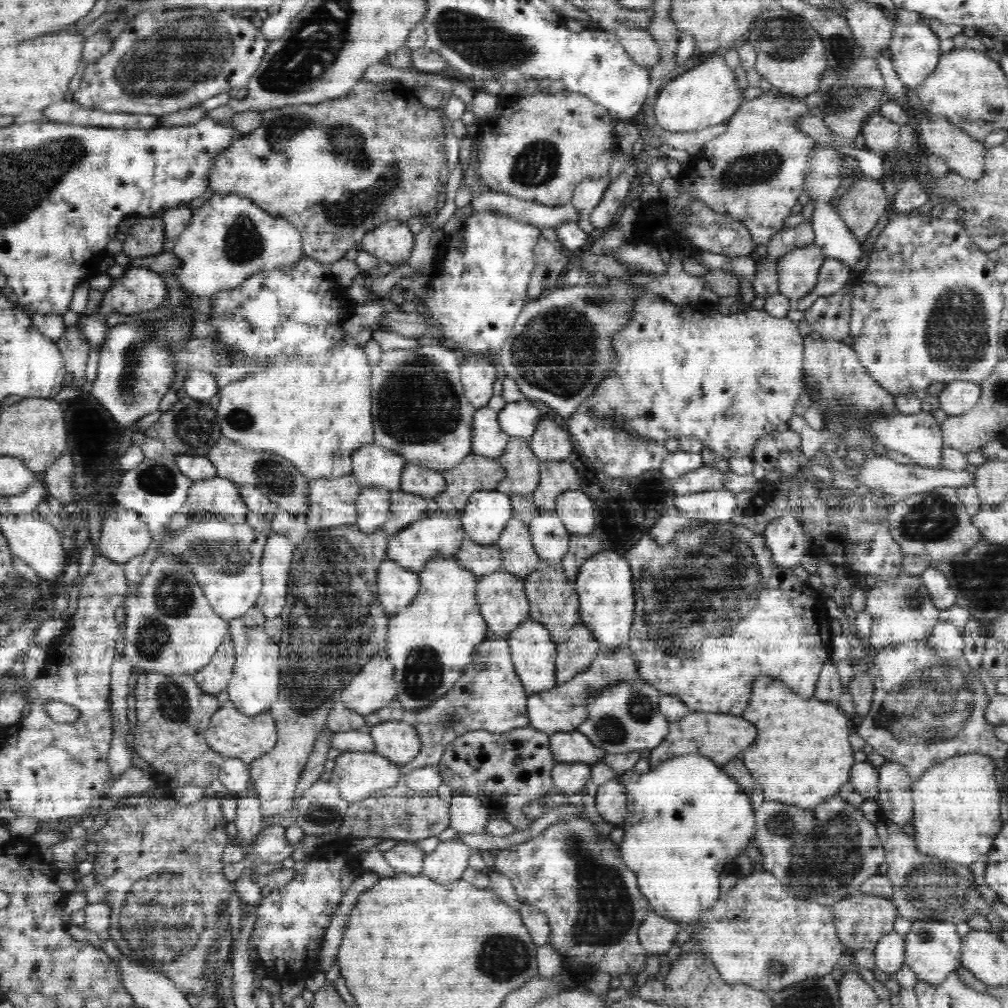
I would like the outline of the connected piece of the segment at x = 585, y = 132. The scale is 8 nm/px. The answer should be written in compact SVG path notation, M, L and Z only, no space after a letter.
M560 91L559 93L549 92L534 92L531 95L525 97L513 96L510 99L506 99L499 108L496 109L491 115L486 118L481 118L477 122L478 134L477 145L478 151L476 158L478 159L478 169L481 180L489 186L490 191L506 193L518 197L519 199L531 200L546 206L560 206L569 202L573 196L573 190L575 186L582 182L582 180L598 180L606 177L608 170L610 170L610 160L614 156L614 150L616 150L616 134L614 134L614 128L616 128L617 119L610 116L610 113L599 104L596 104L593 100L590 100L582 93Z

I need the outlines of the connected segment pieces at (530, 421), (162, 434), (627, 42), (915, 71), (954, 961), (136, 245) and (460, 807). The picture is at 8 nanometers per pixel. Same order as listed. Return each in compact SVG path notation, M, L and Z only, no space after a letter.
M532 401L507 403L498 412L498 424L502 432L512 437L528 440L537 431L542 415Z
M191 397L174 402L172 408L162 413L160 419L153 423L144 434L145 437L162 441L168 454L193 457L206 457L210 448L213 448L214 444L222 438L220 421L210 402L195 400Z
M621 25L614 32L634 63L644 67L656 67L660 60L660 45L647 30Z
M896 17L891 19L890 58L900 80L912 89L937 67L942 54L940 38L930 26L901 24Z
M915 920L910 932L904 937L907 947L904 965L916 972L917 978L927 984L944 982L961 965L962 937L952 922Z
M150 216L143 222L130 226L126 231L123 252L131 258L157 255L163 252L165 224L163 219Z
M453 790L453 794L449 808L449 827L454 828L460 834L482 834L493 811L484 806L474 795L456 790Z

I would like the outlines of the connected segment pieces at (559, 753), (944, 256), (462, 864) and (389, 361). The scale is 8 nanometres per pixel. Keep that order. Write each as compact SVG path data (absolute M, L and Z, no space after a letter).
M578 730L549 735L549 745L558 763L591 764L606 756L604 748L594 745L588 736Z
M896 210L871 248L869 262L866 269L861 273L860 282L854 288L854 296L851 300L850 334L851 347L856 349L865 366L866 373L878 382L882 388L886 388L895 396L912 395L917 391L928 388L935 382L950 383L953 381L982 382L992 374L992 366L998 362L998 352L994 348L998 346L998 331L1000 330L1001 312L1005 309L1005 297L1003 296L1002 284L994 276L995 263L990 261L982 249L974 244L970 235L962 225L954 222L951 218L931 217L928 211L922 210L920 215L913 216Z
M460 839L441 841L438 848L424 858L421 874L436 881L437 884L461 880L463 873L469 867L471 855L470 846Z
M418 345L413 349L382 352L378 364L371 366L374 404L371 417L376 444L434 471L445 471L460 464L473 452L474 423L477 409L466 399L461 384L460 366L455 350L441 345Z

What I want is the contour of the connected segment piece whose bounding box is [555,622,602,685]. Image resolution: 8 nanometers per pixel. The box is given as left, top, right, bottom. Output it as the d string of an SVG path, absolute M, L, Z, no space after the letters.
M581 622L574 625L568 631L564 645L558 644L555 660L556 685L562 685L575 673L588 669L600 652L602 652L602 645L593 635L592 629Z

